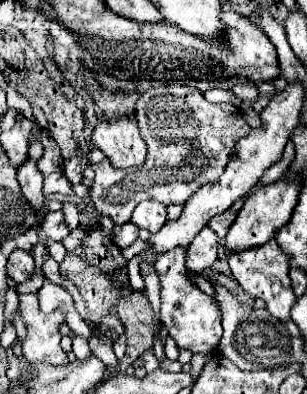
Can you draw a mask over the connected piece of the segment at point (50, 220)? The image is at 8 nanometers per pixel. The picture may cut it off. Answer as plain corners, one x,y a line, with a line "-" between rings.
49,212
45,216
45,220
41,222
41,228
43,228
45,236
55,242
61,242
69,234
69,228
63,222
63,212

